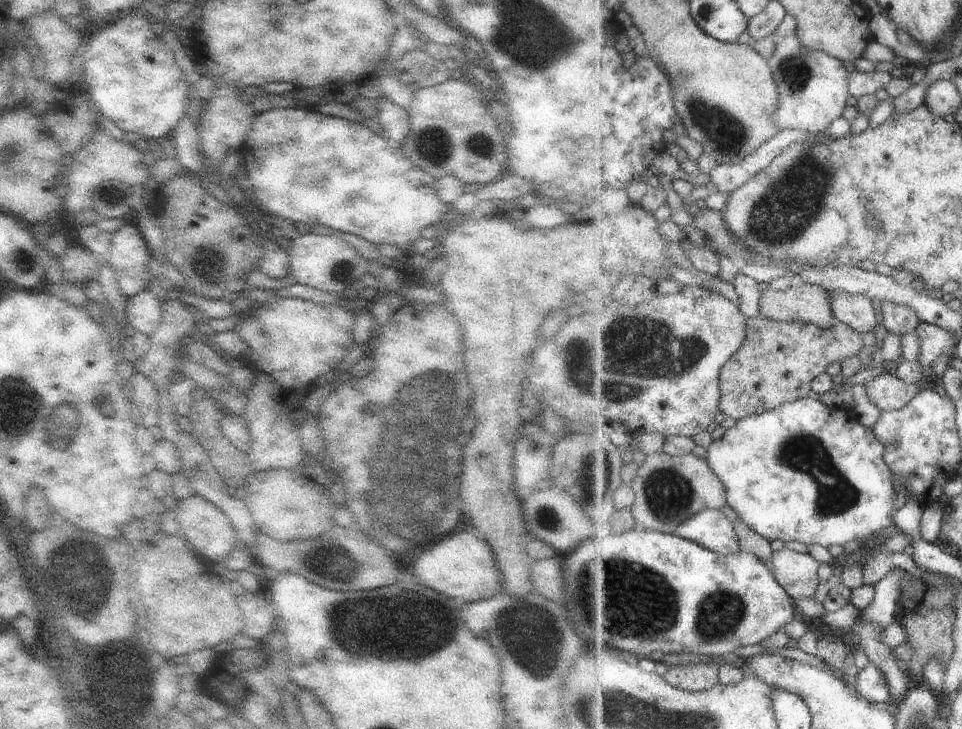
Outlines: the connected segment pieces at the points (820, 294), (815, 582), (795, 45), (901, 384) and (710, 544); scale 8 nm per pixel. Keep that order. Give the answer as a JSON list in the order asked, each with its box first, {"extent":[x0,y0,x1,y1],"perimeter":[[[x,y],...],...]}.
[{"extent":[761,283,836,327],"perimeter":[[[804,283],[800,288],[763,291],[761,313],[777,321],[800,321],[822,327],[836,324],[831,291],[823,286]]]},{"extent":[772,547,821,599],"perimeter":[[[785,547],[774,553],[772,567],[780,584],[795,599],[812,599],[820,590],[821,562],[810,553]]]},{"extent":[769,33,852,136],"perimeter":[[[796,33],[780,37],[775,42],[776,48],[769,61],[779,82],[781,105],[773,117],[774,126],[780,127],[781,132],[798,129],[808,131],[813,136],[826,133],[848,108],[852,70],[846,68],[844,60],[828,51],[807,47]]]},{"extent":[866,372,923,412],"perimeter":[[[887,372],[871,380],[866,387],[871,401],[882,412],[903,409],[923,392],[920,384],[905,382],[896,374]]]},{"extent":[675,509,743,555],"perimeter":[[[706,509],[692,515],[692,518],[677,526],[675,533],[725,555],[743,549],[735,522],[721,509]]]}]

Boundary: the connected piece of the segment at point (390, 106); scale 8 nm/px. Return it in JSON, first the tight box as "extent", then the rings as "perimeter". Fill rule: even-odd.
{"extent":[376,98,411,145],"perimeter":[[[380,98],[376,104],[376,120],[383,126],[383,135],[393,144],[400,145],[411,129],[409,109],[398,106],[388,98]]]}

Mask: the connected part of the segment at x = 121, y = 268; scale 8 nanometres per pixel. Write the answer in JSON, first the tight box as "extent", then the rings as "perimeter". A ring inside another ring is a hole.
{"extent":[107,223,158,298],"perimeter":[[[126,223],[113,233],[107,259],[118,273],[119,285],[129,298],[146,291],[155,278],[158,262],[134,224]]]}

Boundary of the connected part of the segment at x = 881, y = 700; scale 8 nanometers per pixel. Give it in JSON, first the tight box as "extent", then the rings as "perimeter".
{"extent":[852,662,894,706],"perimeter":[[[872,662],[859,670],[852,680],[852,688],[862,698],[878,704],[891,706],[894,700],[887,674]]]}

